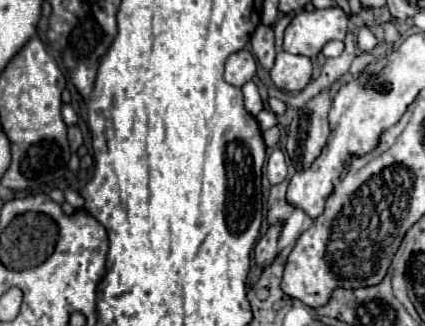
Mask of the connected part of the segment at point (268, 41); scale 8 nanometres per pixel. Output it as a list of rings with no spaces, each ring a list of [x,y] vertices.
[[[257,26],[255,34],[251,36],[251,46],[253,46],[253,52],[261,64],[261,68],[265,72],[271,70],[273,62],[275,62],[275,44],[273,44],[273,28],[271,26]]]

